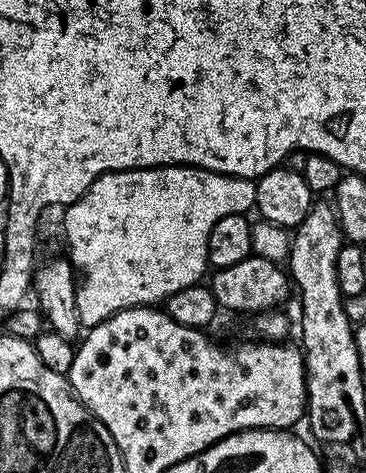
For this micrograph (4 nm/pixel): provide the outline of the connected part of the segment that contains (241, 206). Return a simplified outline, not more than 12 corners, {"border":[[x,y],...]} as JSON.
{"border":[[118,169],[63,210],[81,326],[210,269],[255,180]]}

